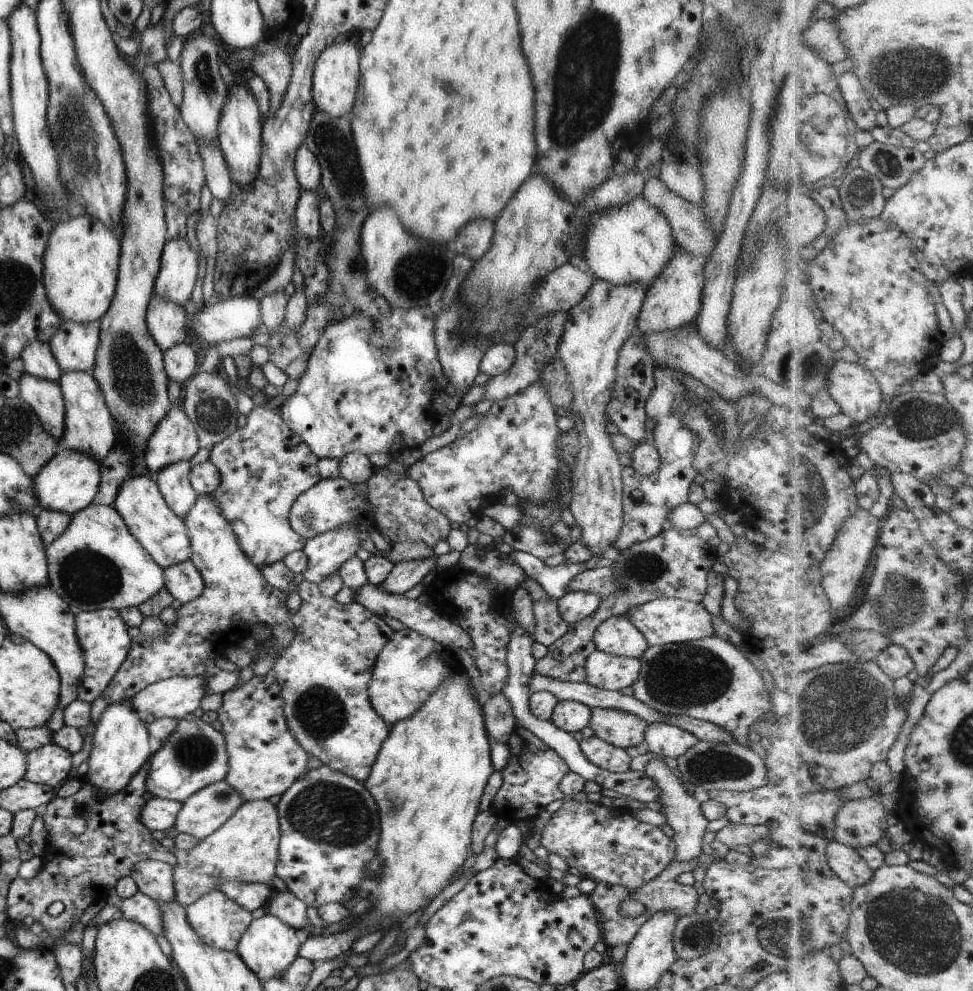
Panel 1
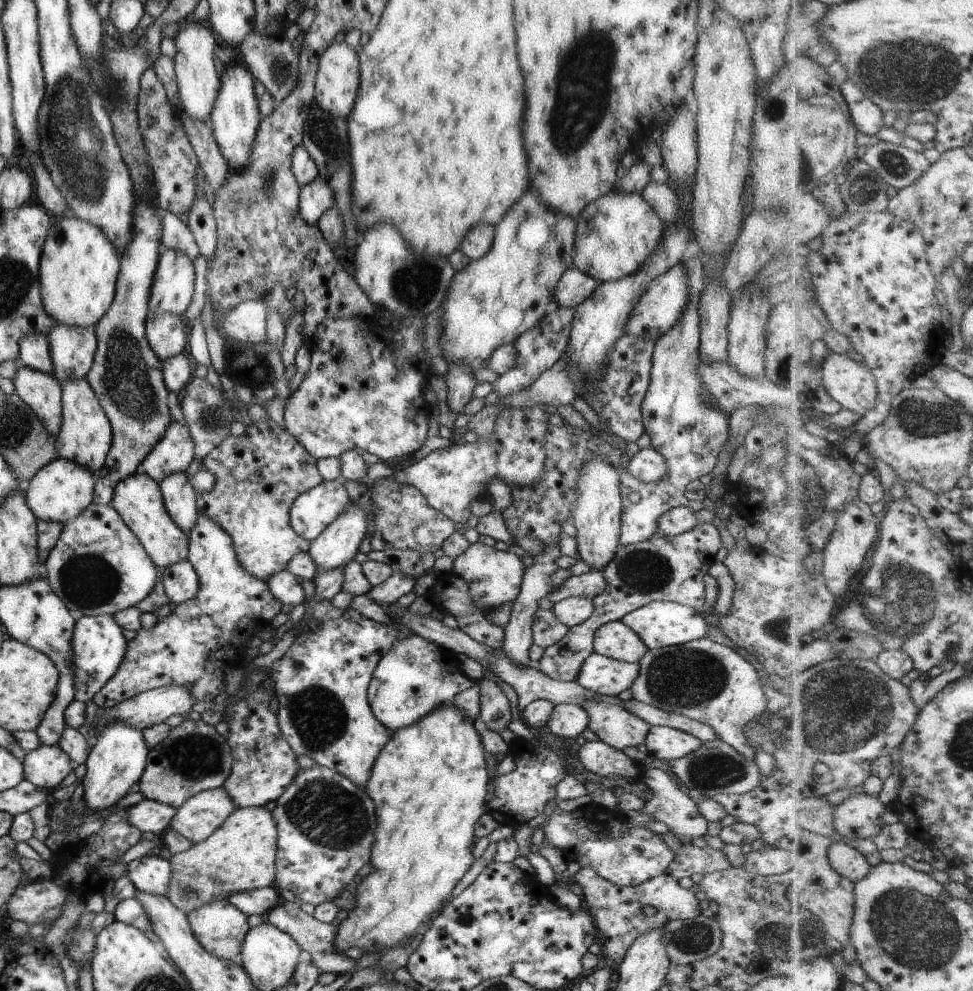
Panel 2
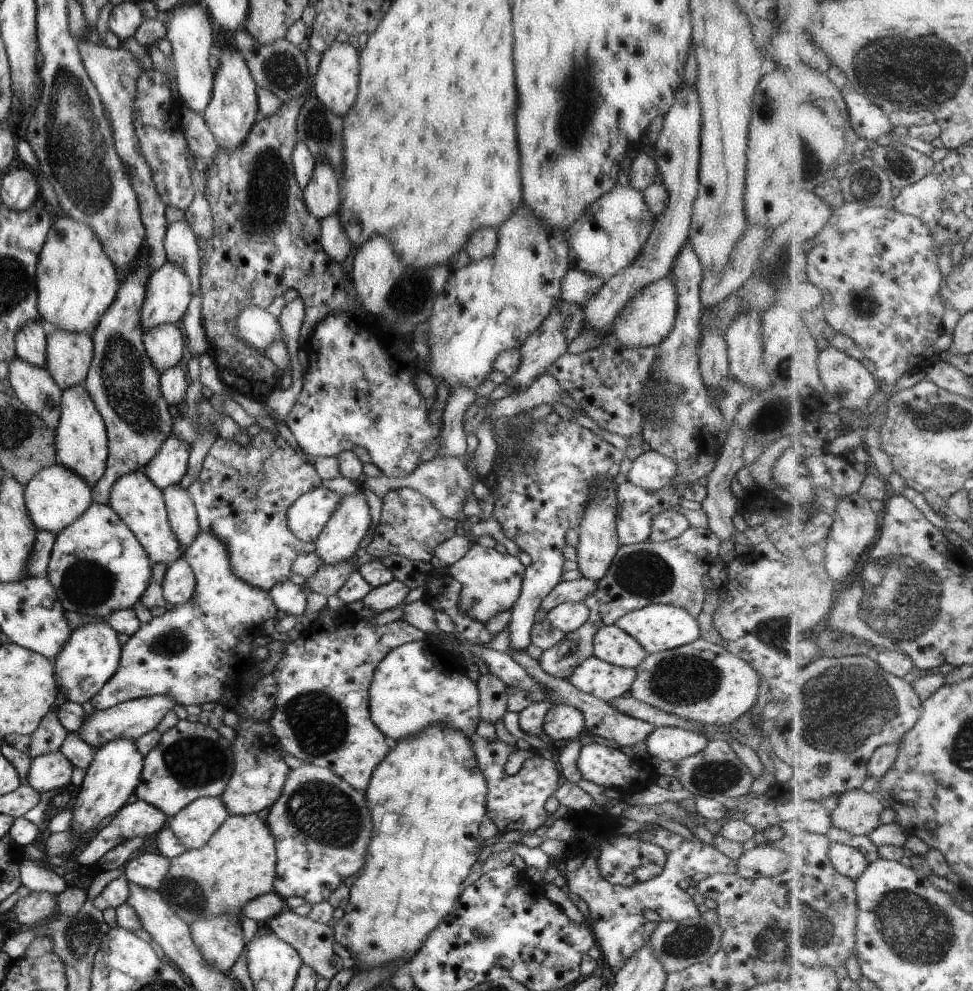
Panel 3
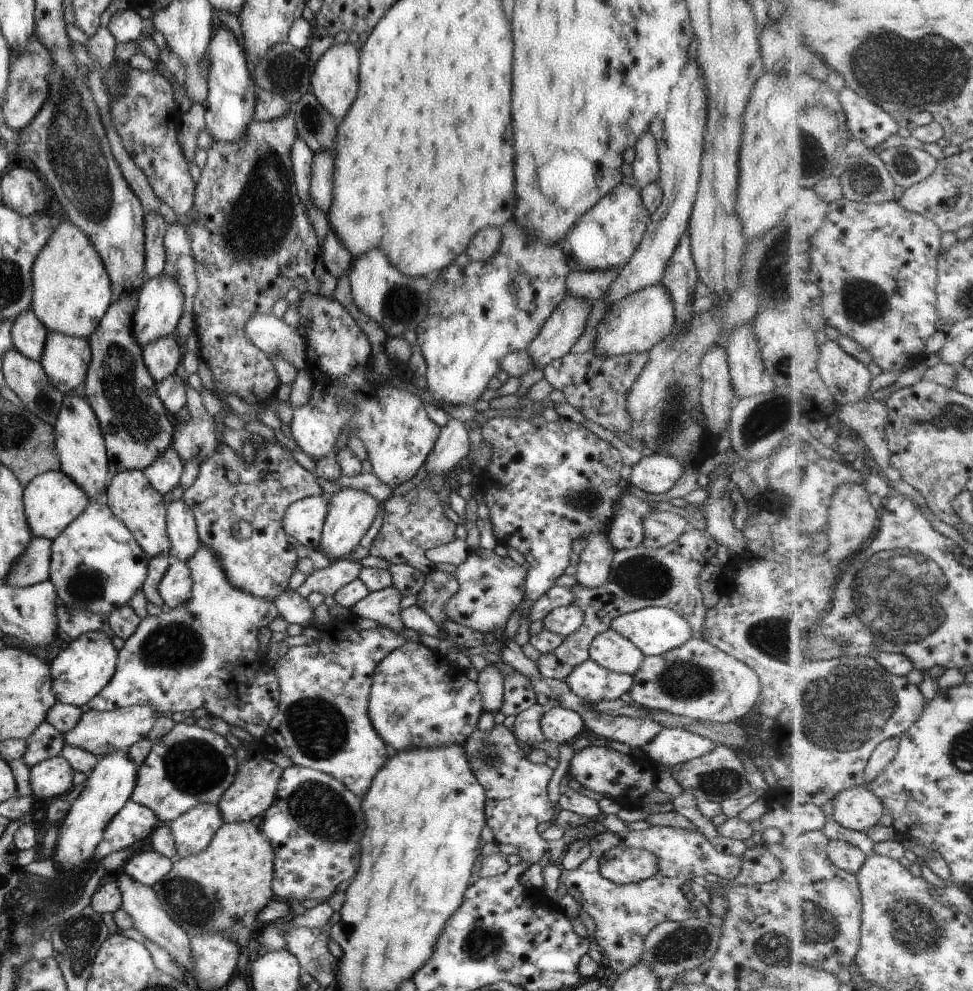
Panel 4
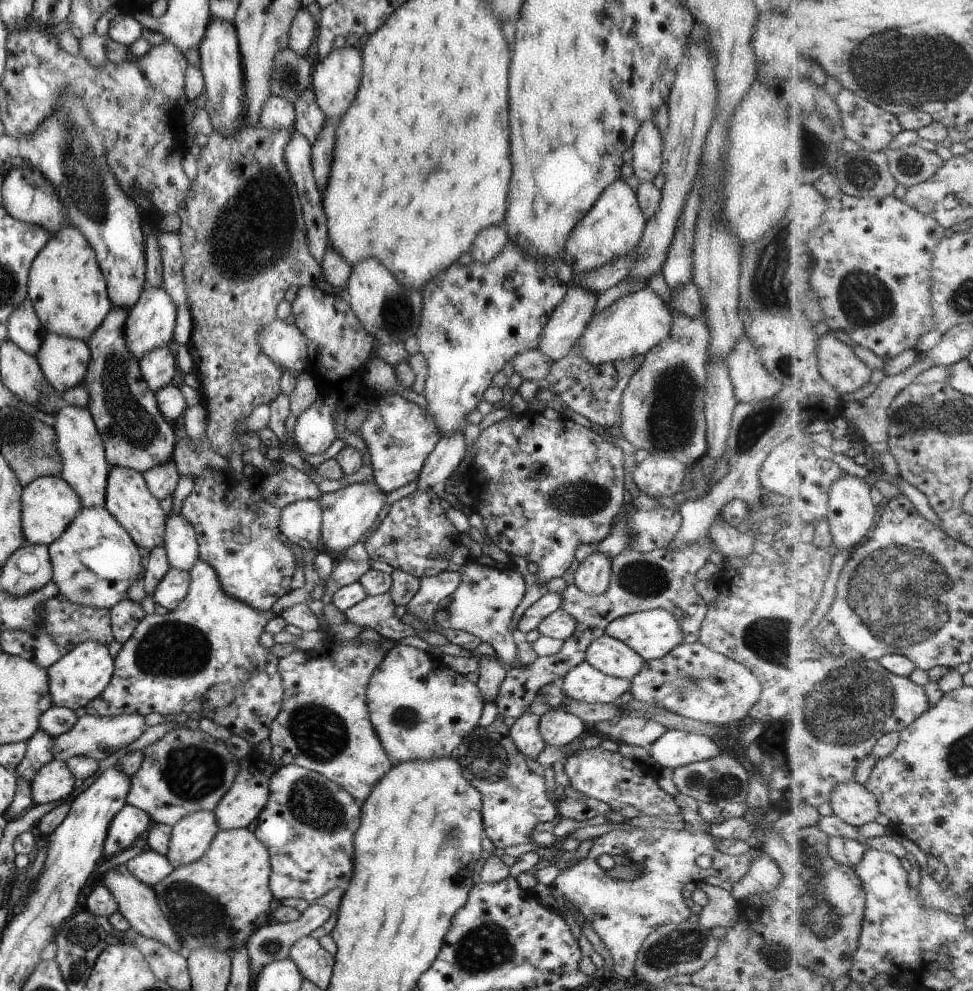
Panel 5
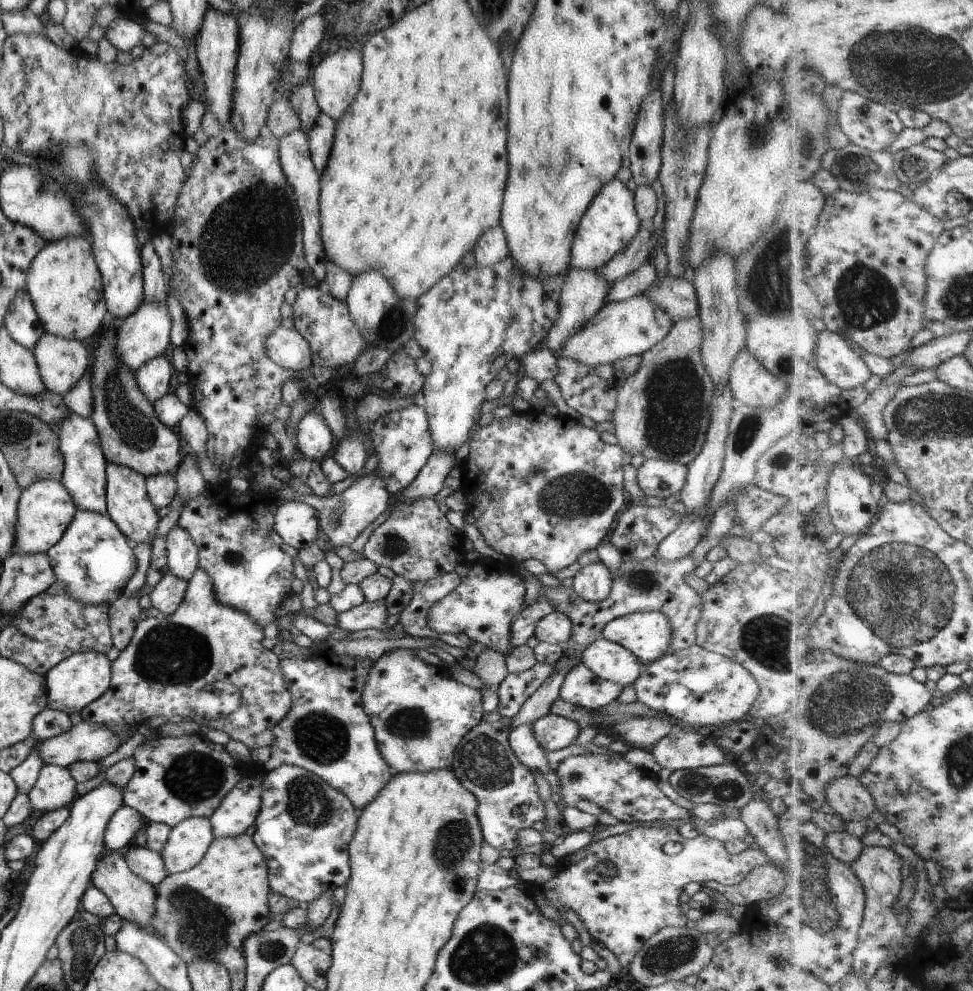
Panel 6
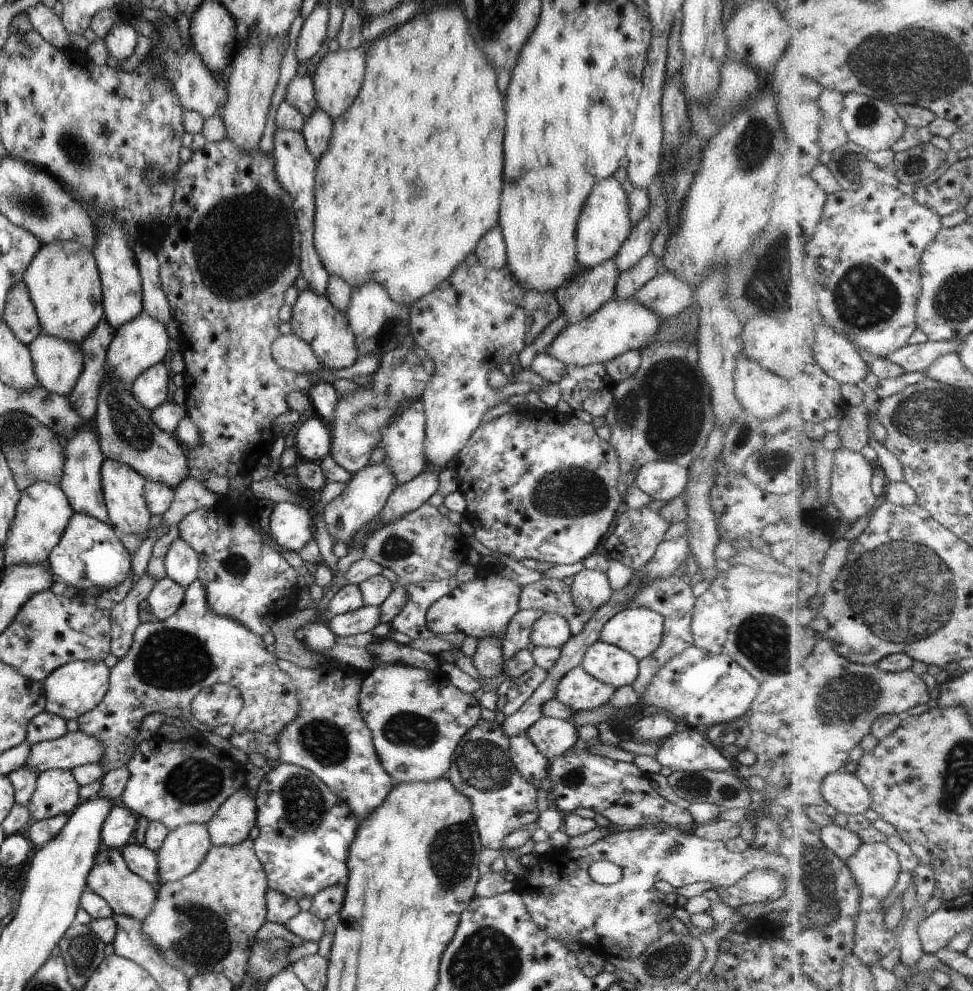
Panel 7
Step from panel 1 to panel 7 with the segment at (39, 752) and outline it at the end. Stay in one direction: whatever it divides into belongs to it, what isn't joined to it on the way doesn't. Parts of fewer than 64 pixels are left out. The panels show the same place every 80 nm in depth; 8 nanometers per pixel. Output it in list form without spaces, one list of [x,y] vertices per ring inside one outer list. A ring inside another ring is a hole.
[[[49,769],[37,774],[28,808],[34,821],[58,814],[71,814],[81,801],[78,784],[70,771]]]

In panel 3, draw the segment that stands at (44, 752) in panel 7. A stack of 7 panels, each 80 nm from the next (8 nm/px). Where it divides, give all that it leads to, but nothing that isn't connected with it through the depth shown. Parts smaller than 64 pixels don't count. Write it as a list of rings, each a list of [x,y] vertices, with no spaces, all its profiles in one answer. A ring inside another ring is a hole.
[[[146,696],[113,705],[108,709],[93,709],[91,714],[84,715],[76,733],[78,739],[86,742],[93,750],[97,750],[98,747],[113,739],[132,739],[134,741],[142,734],[155,729],[163,714],[174,705],[174,702],[166,696]]]

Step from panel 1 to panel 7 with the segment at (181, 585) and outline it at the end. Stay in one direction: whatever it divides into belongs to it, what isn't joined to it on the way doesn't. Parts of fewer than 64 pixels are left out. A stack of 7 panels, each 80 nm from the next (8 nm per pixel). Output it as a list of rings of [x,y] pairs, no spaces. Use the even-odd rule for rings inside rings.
[[[163,577],[154,582],[153,588],[146,596],[146,601],[150,612],[155,615],[155,618],[162,621],[169,618],[179,608],[183,595],[184,588],[182,586]]]

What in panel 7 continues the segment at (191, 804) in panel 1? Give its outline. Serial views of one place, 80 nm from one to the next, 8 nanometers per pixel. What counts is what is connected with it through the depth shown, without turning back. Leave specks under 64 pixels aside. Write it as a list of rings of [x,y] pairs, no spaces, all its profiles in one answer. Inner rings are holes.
[[[189,823],[170,830],[155,852],[158,883],[155,882],[153,888],[157,890],[159,884],[191,874],[202,863],[211,845],[204,824]]]

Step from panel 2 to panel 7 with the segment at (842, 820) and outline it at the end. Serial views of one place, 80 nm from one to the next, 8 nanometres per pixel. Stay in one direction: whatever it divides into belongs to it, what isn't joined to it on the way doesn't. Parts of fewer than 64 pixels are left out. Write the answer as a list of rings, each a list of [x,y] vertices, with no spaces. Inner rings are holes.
[[[843,769],[824,778],[822,795],[834,814],[863,815],[873,804],[865,783],[855,773]]]

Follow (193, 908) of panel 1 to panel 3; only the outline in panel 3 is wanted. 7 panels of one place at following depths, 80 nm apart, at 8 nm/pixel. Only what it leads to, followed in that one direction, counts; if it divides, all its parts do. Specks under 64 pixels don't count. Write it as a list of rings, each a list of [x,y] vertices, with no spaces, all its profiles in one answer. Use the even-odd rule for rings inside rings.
[[[221,913],[207,919],[195,919],[188,927],[193,944],[204,961],[216,971],[229,971],[243,952],[243,932],[239,919]]]

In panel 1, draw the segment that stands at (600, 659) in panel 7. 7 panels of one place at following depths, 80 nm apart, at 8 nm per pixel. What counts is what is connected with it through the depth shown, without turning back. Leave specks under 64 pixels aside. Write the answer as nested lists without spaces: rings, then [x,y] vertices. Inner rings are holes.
[[[625,615],[606,618],[595,628],[592,641],[598,651],[638,659],[648,647],[644,636]]]

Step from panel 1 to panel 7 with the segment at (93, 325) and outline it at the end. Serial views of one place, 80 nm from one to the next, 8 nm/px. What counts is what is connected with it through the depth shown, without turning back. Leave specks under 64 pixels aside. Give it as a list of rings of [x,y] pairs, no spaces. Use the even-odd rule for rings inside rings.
[[[39,334],[28,344],[28,349],[38,384],[48,393],[67,397],[81,374],[80,345]]]

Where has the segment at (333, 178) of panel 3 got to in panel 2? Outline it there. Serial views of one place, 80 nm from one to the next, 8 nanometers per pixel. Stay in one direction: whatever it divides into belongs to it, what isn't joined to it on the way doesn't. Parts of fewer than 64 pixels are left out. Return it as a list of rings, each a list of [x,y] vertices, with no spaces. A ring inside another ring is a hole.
[[[319,174],[311,182],[299,189],[298,205],[300,215],[312,225],[318,218],[334,206],[334,198],[327,181]]]

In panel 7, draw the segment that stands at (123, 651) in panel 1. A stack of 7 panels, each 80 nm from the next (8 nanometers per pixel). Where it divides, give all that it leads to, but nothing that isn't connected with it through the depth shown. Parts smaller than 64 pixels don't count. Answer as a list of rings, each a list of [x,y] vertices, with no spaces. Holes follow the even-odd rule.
[[[69,661],[52,670],[43,680],[44,710],[66,721],[83,716],[107,692],[108,670],[103,661]]]

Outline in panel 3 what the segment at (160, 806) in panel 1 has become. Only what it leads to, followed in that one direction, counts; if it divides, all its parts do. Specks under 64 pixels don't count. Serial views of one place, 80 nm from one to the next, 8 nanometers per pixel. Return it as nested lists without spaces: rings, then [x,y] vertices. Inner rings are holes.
[[[143,801],[123,805],[108,824],[98,830],[85,848],[72,860],[75,866],[95,865],[101,856],[135,836],[149,836],[161,830],[168,818],[157,807]]]

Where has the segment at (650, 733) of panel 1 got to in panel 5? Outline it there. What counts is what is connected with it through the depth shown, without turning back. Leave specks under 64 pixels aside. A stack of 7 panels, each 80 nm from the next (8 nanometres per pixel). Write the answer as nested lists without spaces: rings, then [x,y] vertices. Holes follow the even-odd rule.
[[[667,729],[646,750],[659,768],[675,769],[716,757],[722,746],[705,735]]]

